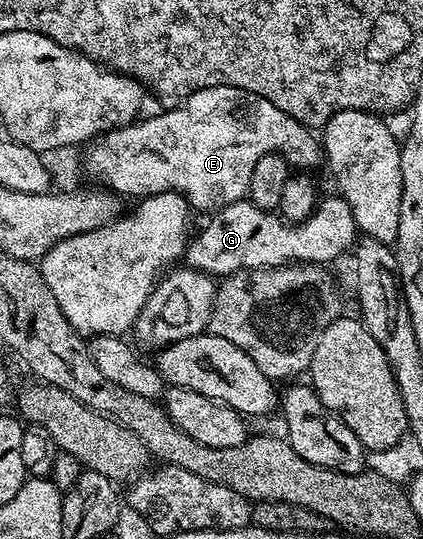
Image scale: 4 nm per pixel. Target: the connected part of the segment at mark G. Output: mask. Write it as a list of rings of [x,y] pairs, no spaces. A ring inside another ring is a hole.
[[[341,195],[323,198],[303,223],[287,223],[281,215],[260,209],[249,198],[236,201],[213,212],[202,232],[189,240],[184,256],[187,268],[211,277],[234,275],[237,271],[255,271],[257,267],[283,265],[330,265],[356,243],[352,209]]]

